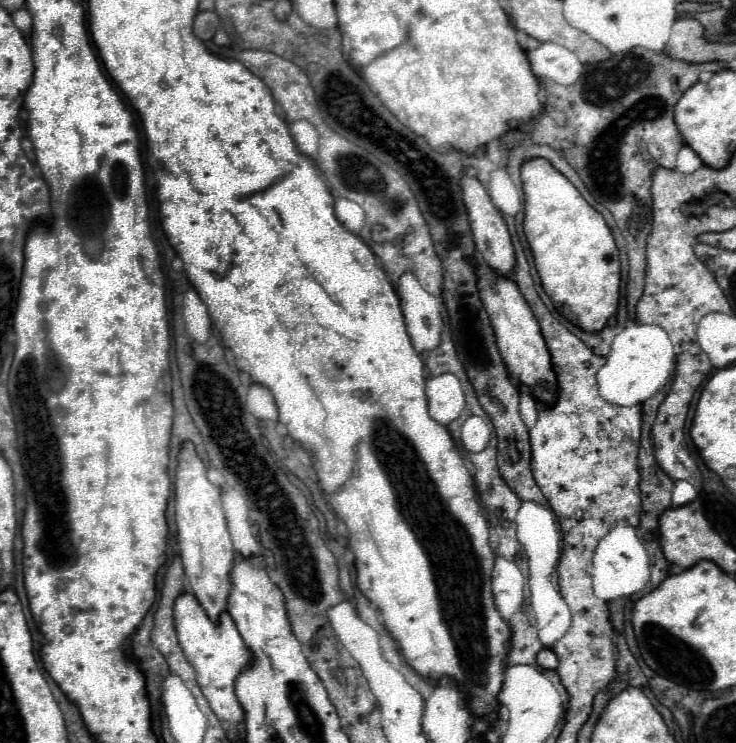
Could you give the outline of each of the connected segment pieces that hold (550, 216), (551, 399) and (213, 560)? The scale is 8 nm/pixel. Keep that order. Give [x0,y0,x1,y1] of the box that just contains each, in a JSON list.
[[521,157,621,331],[475,259,557,405],[175,441,235,621]]

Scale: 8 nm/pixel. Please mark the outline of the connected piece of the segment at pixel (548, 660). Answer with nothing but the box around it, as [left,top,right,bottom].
[537,649,557,669]

